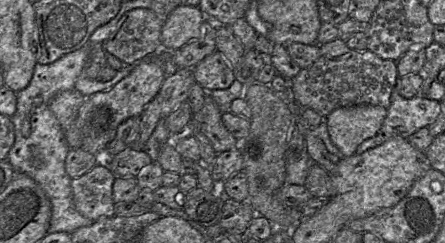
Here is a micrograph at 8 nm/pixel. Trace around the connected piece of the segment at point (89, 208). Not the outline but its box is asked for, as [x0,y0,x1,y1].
[71,160,116,221]

